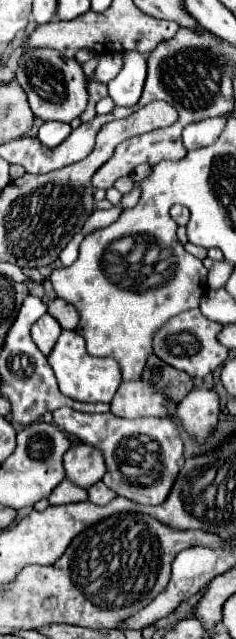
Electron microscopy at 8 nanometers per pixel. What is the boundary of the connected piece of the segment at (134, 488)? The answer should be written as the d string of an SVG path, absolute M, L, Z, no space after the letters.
M61 407L53 411L53 419L59 429L87 445L97 447L103 453L107 465L107 475L103 477L103 481L117 495L141 505L159 505L165 501L179 473L179 461L183 457L181 427L177 423L177 417L171 415L169 419L121 419L113 413L89 415L69 407Z

